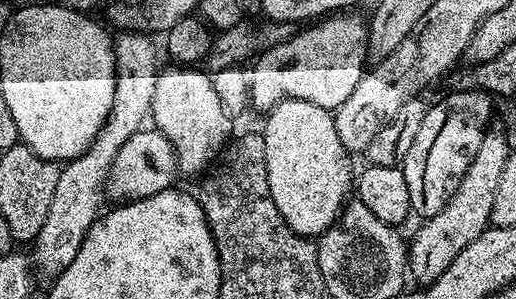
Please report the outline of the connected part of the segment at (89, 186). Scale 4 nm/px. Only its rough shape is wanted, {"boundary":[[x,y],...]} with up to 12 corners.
{"boundary":[[124,32],[112,48],[110,116],[60,166],[30,246],[49,276],[78,256],[101,213],[110,164],[150,118],[156,46]]}

